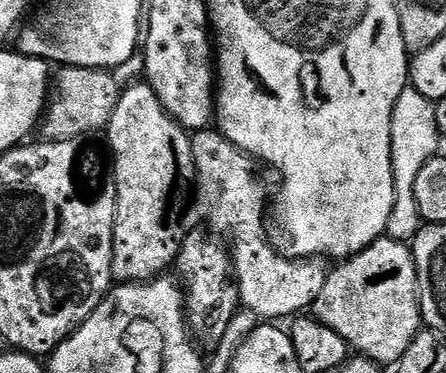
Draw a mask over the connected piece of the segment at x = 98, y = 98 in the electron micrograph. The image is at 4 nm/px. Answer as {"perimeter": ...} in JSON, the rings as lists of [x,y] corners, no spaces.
{"perimeter":[[[60,66],[53,79],[53,94],[41,120],[42,138],[47,141],[81,139],[94,136],[94,131],[102,132],[111,122],[121,94],[121,83],[111,75],[114,74],[110,70],[101,67]]]}

